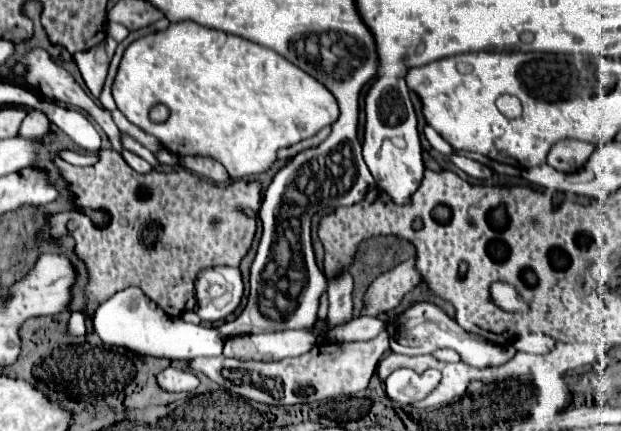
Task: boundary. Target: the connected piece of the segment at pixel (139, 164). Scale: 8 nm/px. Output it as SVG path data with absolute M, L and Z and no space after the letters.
M121 150L121 156L125 158L125 162L127 162L135 172L145 174L145 172L153 170L153 166L151 166L151 164L147 164L143 158L139 158L137 154L133 154L133 152L129 152L129 150Z

